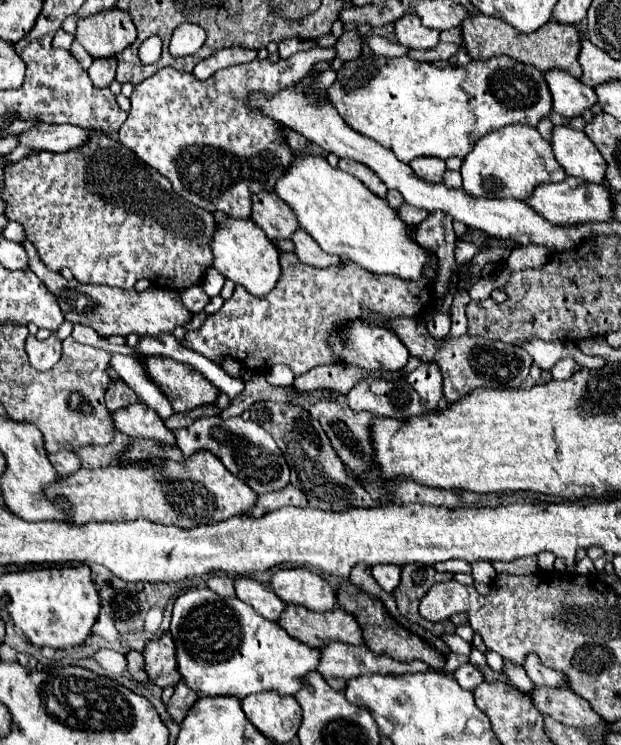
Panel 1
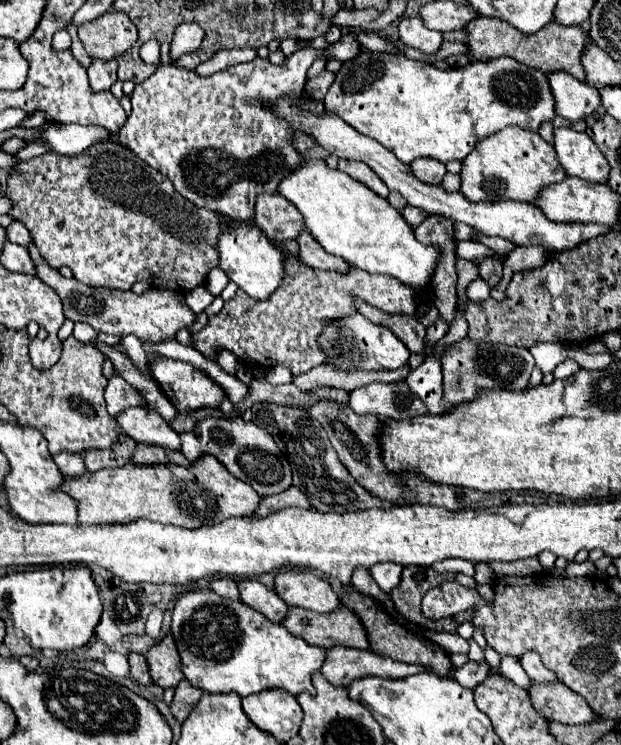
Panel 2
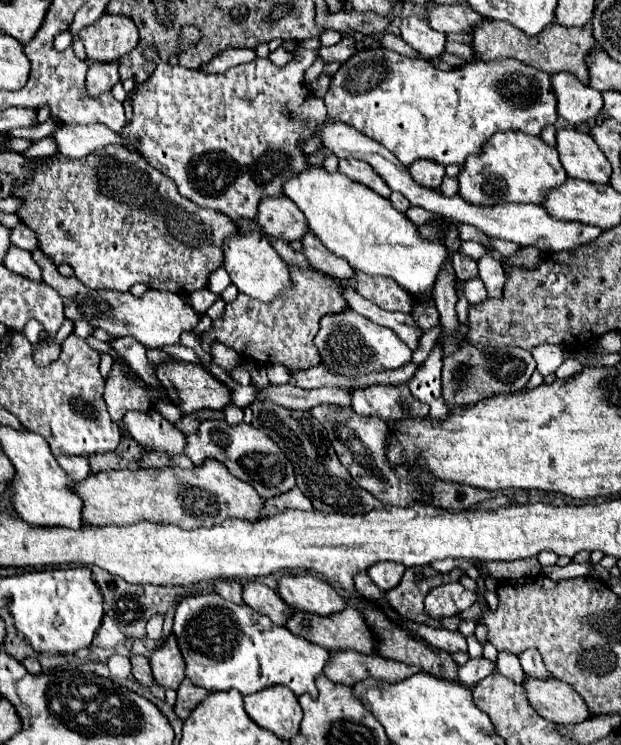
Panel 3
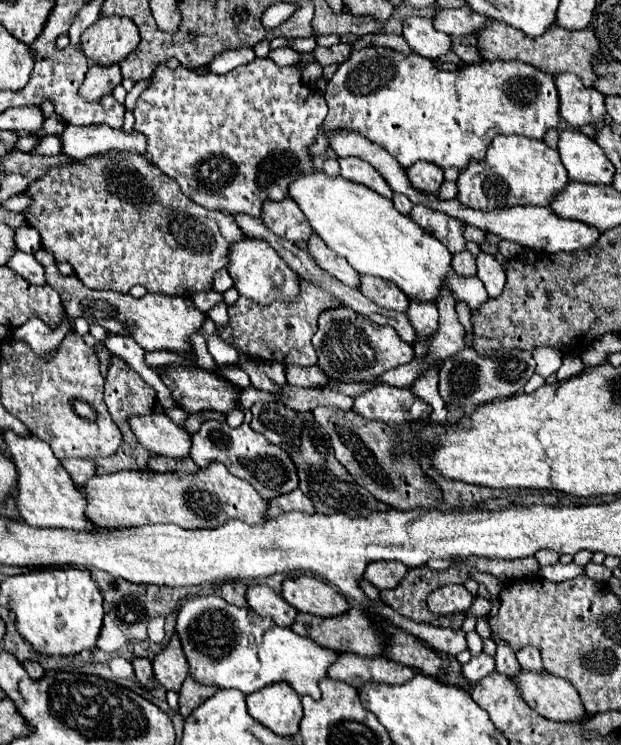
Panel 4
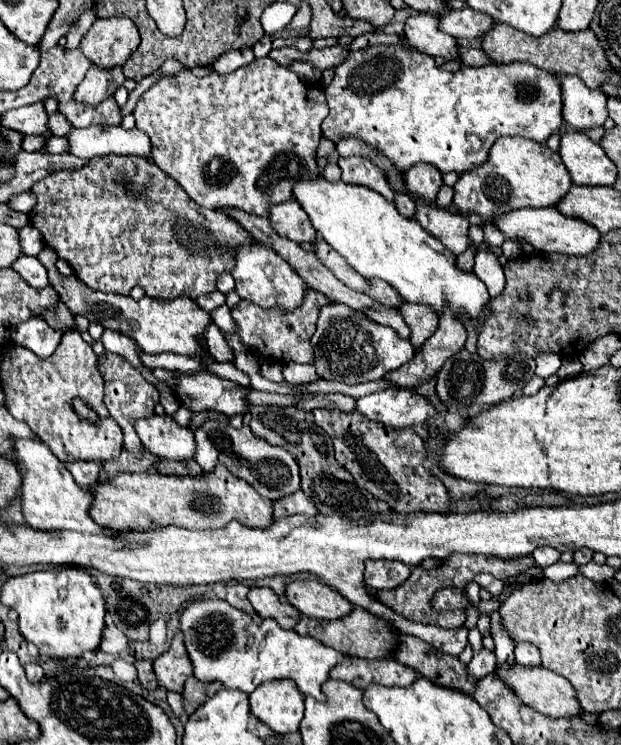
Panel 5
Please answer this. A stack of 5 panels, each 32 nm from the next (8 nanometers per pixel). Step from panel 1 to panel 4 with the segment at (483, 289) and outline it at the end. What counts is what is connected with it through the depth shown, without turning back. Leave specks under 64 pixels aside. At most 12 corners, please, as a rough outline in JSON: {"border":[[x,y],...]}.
{"border":[[316,170],[288,192],[356,272],[470,312],[476,276],[392,200]]}

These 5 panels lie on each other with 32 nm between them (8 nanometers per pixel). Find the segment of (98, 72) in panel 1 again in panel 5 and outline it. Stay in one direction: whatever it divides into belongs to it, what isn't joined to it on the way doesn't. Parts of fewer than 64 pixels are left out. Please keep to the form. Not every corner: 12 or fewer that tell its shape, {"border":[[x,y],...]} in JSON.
{"border":[[90,66],[76,88],[82,104],[100,104],[124,86],[122,68]]}

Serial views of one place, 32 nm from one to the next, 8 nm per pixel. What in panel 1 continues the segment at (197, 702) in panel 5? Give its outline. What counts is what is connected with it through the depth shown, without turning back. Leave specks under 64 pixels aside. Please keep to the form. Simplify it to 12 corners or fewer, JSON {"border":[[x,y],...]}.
{"border":[[180,680],[168,712],[180,724],[196,700],[196,692]]}

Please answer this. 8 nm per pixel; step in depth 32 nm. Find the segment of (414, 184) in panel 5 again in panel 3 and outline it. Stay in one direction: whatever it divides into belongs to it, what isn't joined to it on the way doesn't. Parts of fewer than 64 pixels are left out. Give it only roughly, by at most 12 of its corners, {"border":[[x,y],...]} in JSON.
{"border":[[416,160],[410,176],[426,188],[440,188],[444,166]]}

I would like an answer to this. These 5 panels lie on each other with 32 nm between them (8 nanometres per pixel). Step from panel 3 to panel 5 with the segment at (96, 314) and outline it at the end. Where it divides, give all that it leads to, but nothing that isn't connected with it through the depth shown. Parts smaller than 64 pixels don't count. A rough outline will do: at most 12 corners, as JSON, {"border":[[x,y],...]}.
{"border":[[38,260],[74,314],[130,336],[146,354],[208,358],[212,316],[186,296],[132,300],[60,276]]}

